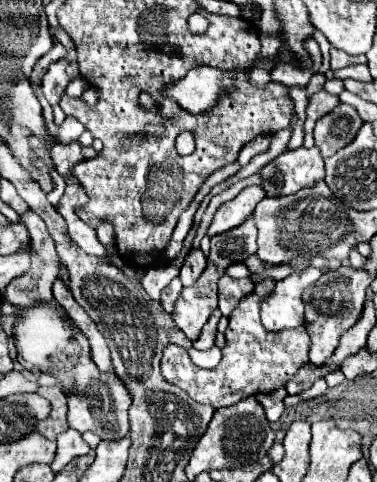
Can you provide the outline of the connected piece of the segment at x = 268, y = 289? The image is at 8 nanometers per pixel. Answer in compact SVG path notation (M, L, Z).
M264 278L254 282L254 292L244 296L234 312L230 314L230 326L226 328L226 346L222 350L222 360L214 370L198 370L196 364L192 364L188 352L176 344L168 344L162 352L162 376L184 390L194 402L210 404L214 408L222 406L234 406L240 400L254 396L254 394L266 394L276 388L286 386L286 382L302 368L310 364L308 352L310 352L310 336L304 326L298 326L294 330L280 330L280 332L268 332L262 326L260 320L260 304L264 298L272 294L276 286L274 278Z

